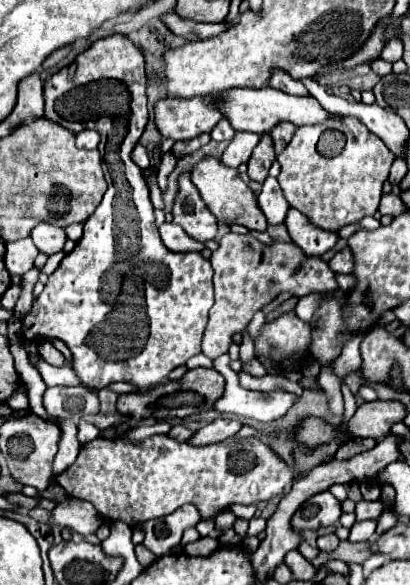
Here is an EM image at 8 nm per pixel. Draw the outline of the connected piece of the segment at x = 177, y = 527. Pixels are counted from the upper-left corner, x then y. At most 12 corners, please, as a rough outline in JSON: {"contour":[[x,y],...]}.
{"contour":[[191,503],[143,523],[145,547],[155,557],[181,543],[199,523]]}

